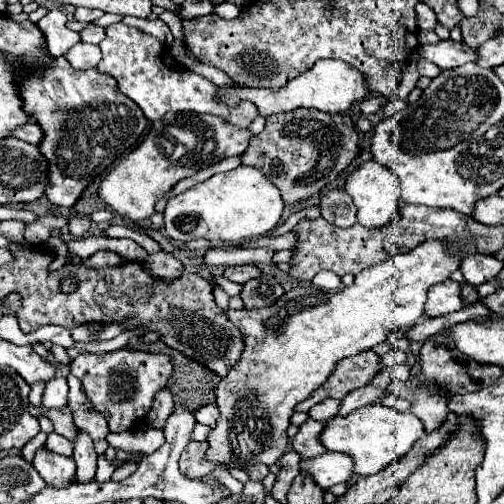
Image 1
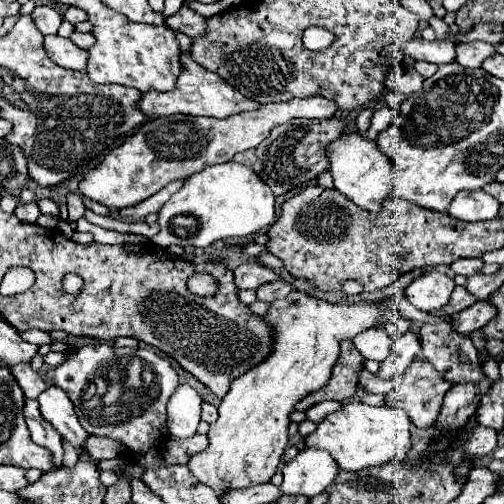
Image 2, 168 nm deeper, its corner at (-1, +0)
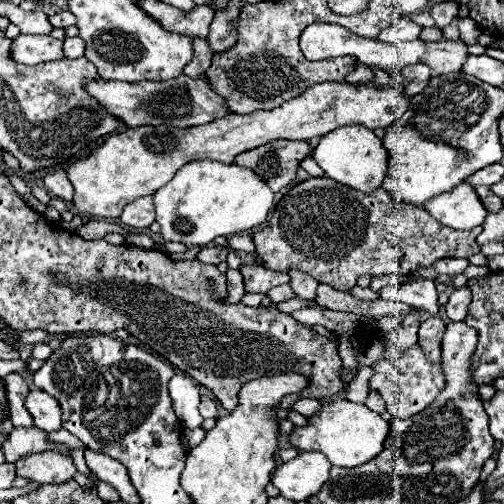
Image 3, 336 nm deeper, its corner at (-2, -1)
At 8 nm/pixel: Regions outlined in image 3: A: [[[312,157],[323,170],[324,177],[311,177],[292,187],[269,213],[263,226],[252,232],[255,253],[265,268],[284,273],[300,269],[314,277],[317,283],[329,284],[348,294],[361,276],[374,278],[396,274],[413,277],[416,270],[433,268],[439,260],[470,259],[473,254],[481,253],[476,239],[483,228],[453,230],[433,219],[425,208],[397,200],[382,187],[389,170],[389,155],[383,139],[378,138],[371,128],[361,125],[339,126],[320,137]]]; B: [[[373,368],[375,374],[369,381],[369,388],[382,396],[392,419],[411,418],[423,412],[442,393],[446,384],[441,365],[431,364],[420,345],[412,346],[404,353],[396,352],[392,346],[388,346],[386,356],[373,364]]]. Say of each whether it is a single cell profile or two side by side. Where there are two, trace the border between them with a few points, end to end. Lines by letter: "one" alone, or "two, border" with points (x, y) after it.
A: two, border (325, 176), (364, 193), (381, 187)
B: one

